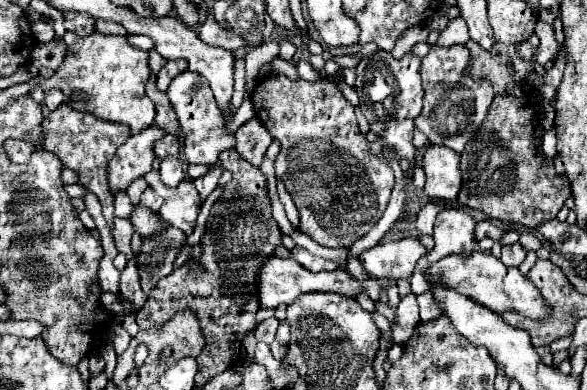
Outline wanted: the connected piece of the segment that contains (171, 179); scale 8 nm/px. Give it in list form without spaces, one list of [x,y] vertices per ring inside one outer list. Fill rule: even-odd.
[[[165,157],[161,161],[161,181],[167,185],[167,187],[175,187],[179,185],[183,179],[185,179],[185,173],[183,173],[183,163],[181,159],[177,157]]]

